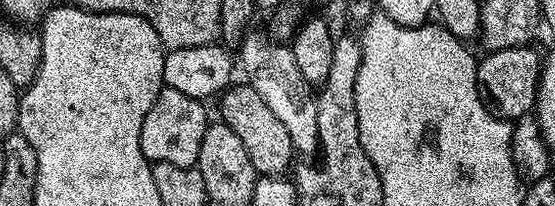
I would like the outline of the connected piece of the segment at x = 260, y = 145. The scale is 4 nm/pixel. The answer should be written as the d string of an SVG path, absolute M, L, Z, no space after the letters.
M232 85L223 91L218 102L218 117L229 128L233 128L233 132L237 132L238 138L241 139L241 144L245 144L245 152L249 152L249 160L253 160L256 175L277 178L286 175L287 169L292 169L291 161L297 158L293 140L289 140L289 132L285 132L281 120L273 116L273 112L265 105L265 100L257 96L252 86Z

